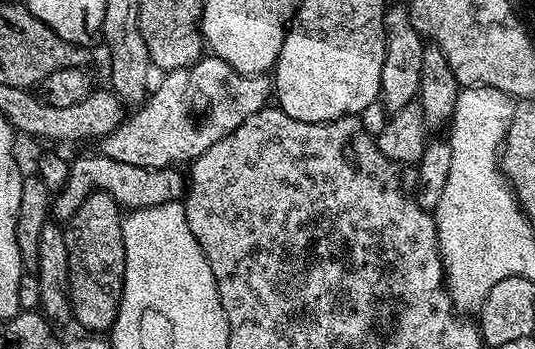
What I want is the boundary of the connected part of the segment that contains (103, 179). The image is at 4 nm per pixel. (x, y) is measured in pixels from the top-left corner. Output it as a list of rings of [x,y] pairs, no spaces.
[[[94,152],[69,162],[67,180],[63,188],[56,191],[51,198],[51,218],[58,224],[68,224],[71,216],[79,212],[79,204],[91,196],[91,192],[102,190],[117,201],[117,205],[126,211],[139,208],[162,206],[168,202],[176,202],[183,194],[183,174],[180,169],[148,170],[145,166],[123,164],[119,160],[111,160],[105,154]]]

